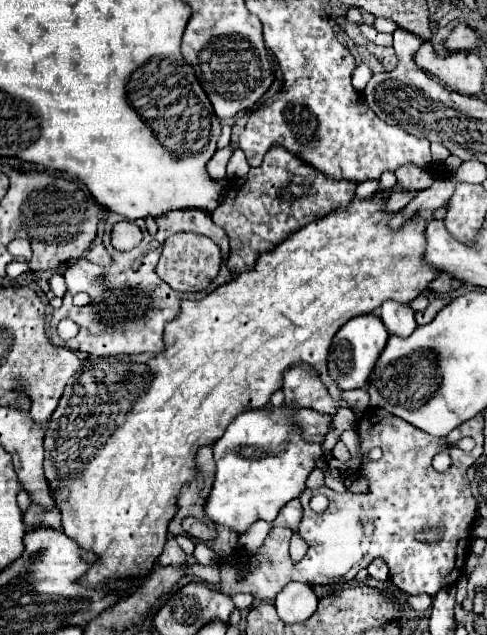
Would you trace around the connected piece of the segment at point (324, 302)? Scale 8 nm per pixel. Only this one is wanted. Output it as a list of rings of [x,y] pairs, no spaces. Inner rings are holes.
[[[376,193],[374,197],[368,199],[358,199],[354,197],[350,207],[346,209],[338,209],[318,221],[308,223],[306,227],[294,231],[282,245],[274,247],[268,253],[262,253],[258,263],[254,265],[254,271],[244,271],[240,275],[236,275],[230,283],[218,287],[216,291],[212,291],[210,295],[206,295],[200,301],[182,301],[182,309],[180,315],[176,319],[172,319],[170,323],[166,323],[164,329],[164,351],[162,353],[140,353],[140,355],[114,355],[114,357],[86,357],[78,371],[72,375],[72,379],[68,379],[62,399],[56,407],[56,411],[50,415],[50,423],[46,429],[46,439],[44,439],[44,449],[46,449],[46,457],[44,457],[44,473],[46,479],[50,483],[50,491],[52,497],[62,513],[62,527],[64,533],[74,539],[82,549],[92,551],[96,555],[94,565],[90,567],[90,571],[86,571],[86,575],[80,579],[86,587],[94,587],[94,589],[104,589],[113,591],[115,586],[110,583],[112,579],[140,579],[152,572],[154,563],[158,561],[158,557],[162,555],[164,543],[166,543],[166,535],[168,535],[168,523],[172,521],[172,517],[178,511],[178,493],[186,483],[192,483],[196,479],[196,453],[202,445],[212,445],[214,441],[218,441],[228,423],[242,411],[246,409],[262,409],[268,405],[270,395],[282,387],[282,373],[294,365],[294,363],[310,363],[318,375],[322,377],[323,383],[326,385],[331,397],[341,407],[349,407],[349,405],[340,399],[340,390],[337,388],[333,379],[328,375],[328,351],[330,351],[330,343],[332,337],[336,335],[336,331],[352,317],[362,315],[362,313],[372,313],[374,309],[378,309],[384,301],[392,299],[398,303],[410,303],[414,301],[438,275],[440,271],[434,269],[430,263],[424,261],[424,251],[426,251],[426,221],[420,217],[412,217],[410,221],[406,221],[400,229],[390,229],[388,221],[390,217],[394,217],[394,213],[386,211],[386,193]]]

